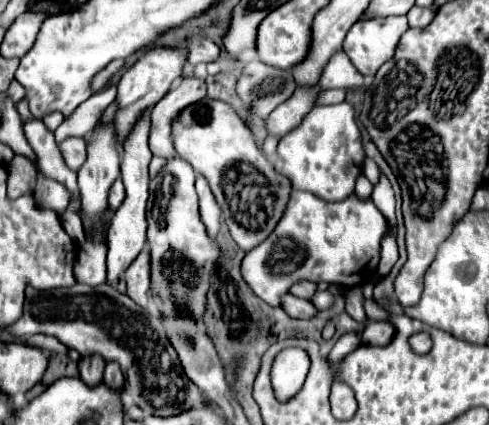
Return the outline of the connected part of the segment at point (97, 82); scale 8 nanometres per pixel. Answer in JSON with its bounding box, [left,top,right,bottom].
[91,61,123,91]

